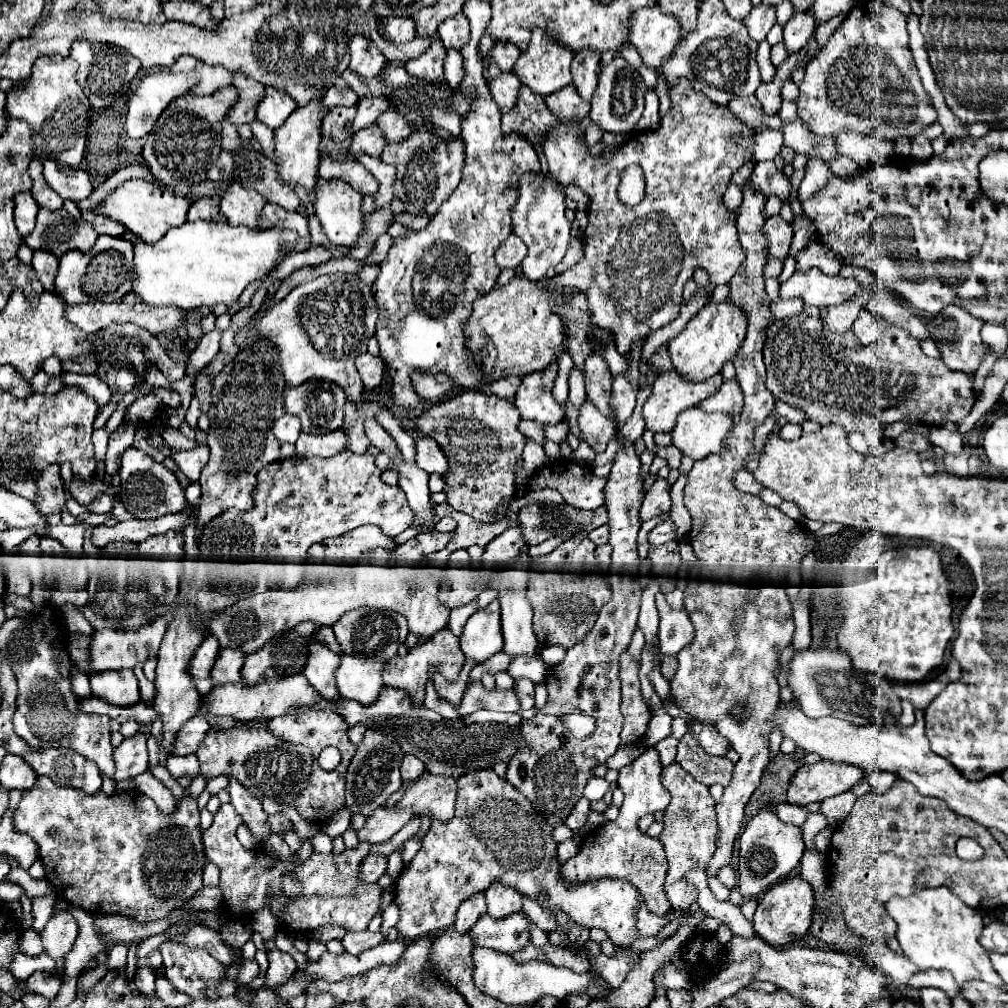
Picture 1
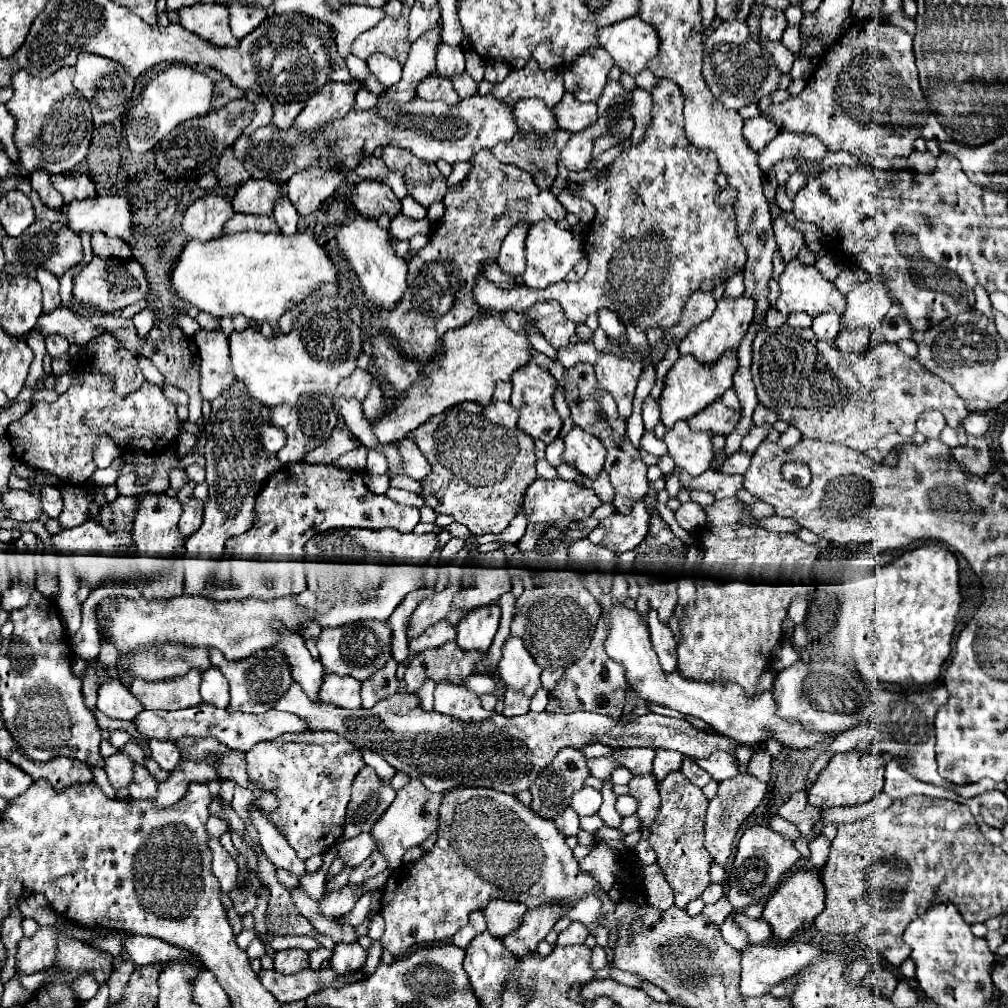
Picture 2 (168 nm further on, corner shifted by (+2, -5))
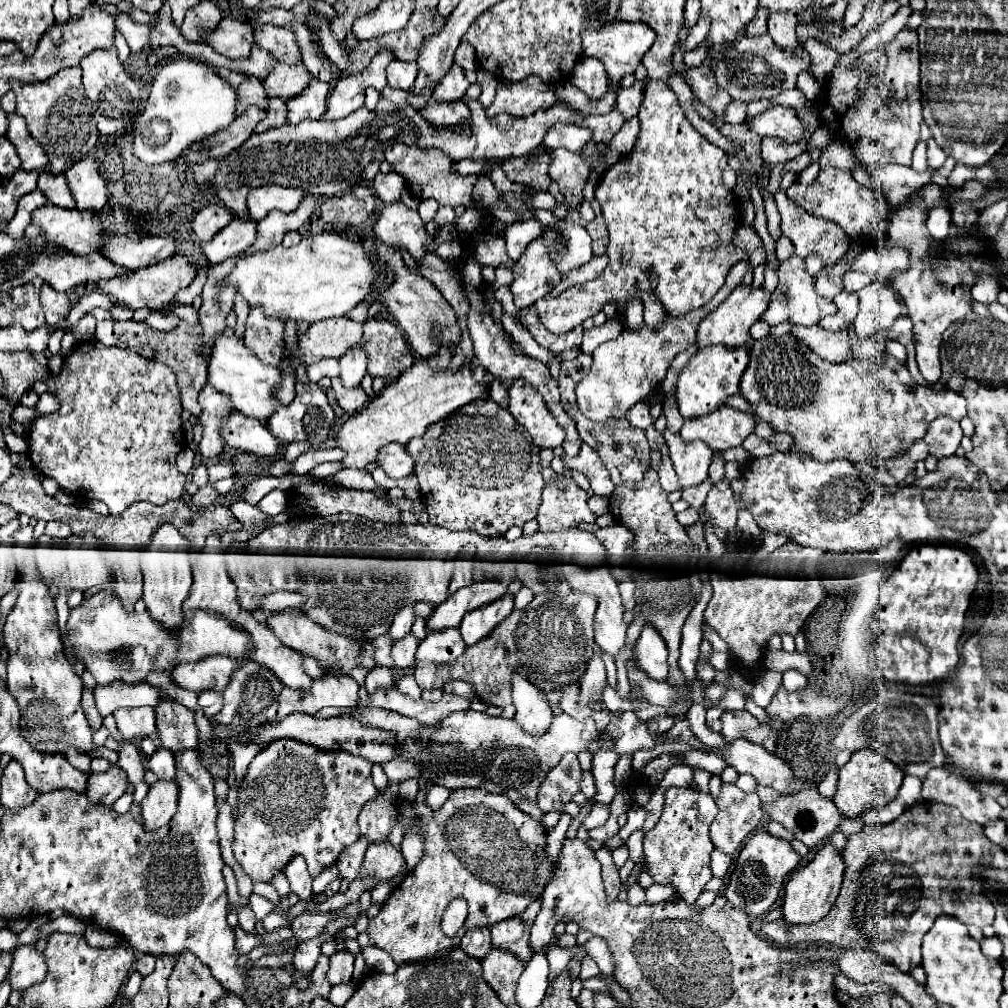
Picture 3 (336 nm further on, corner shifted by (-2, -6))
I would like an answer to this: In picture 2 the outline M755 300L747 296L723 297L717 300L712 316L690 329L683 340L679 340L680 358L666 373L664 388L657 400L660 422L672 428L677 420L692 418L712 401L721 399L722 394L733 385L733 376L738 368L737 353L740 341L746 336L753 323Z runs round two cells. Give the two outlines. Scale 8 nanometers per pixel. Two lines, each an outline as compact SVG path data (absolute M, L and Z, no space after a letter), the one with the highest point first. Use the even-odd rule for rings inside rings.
M747 296L720 298L717 300L712 316L692 327L687 336L679 340L678 353L680 356L693 356L693 359L702 365L714 366L729 351L738 351L740 341L746 336L749 326L753 323L754 311L755 300L753 298Z
M729 351L723 355L719 363L715 363L714 366L697 363L693 356L680 356L666 373L664 388L657 400L660 408L660 422L670 429L677 420L688 421L700 410L712 404L712 401L721 399L722 394L725 394L733 385L733 376L737 368L738 358L735 351Z

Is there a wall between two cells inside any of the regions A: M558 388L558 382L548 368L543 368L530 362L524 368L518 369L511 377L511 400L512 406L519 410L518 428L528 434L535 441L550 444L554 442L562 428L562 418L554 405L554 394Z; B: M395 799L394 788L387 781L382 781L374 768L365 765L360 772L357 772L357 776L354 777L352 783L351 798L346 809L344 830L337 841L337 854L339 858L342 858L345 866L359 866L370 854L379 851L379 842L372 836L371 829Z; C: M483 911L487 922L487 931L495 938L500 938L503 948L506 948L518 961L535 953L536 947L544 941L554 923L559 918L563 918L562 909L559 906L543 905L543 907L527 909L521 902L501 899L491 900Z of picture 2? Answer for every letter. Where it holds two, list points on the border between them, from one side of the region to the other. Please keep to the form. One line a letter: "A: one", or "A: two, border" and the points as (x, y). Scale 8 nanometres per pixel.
A: one
B: two, border (370, 833), (361, 832), (337, 843)
C: two, border (527, 909), (523, 913), (519, 925), (513, 931), (500, 938)

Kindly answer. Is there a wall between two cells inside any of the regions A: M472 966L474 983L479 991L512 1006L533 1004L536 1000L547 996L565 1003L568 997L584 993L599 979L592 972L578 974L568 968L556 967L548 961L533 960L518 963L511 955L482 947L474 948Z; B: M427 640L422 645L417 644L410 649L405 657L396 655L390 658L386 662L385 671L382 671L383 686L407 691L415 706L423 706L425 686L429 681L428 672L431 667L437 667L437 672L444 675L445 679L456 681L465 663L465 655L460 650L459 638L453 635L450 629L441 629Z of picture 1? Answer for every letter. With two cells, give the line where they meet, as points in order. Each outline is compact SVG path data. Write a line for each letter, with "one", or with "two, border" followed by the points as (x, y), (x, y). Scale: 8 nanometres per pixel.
A: one
B: one

